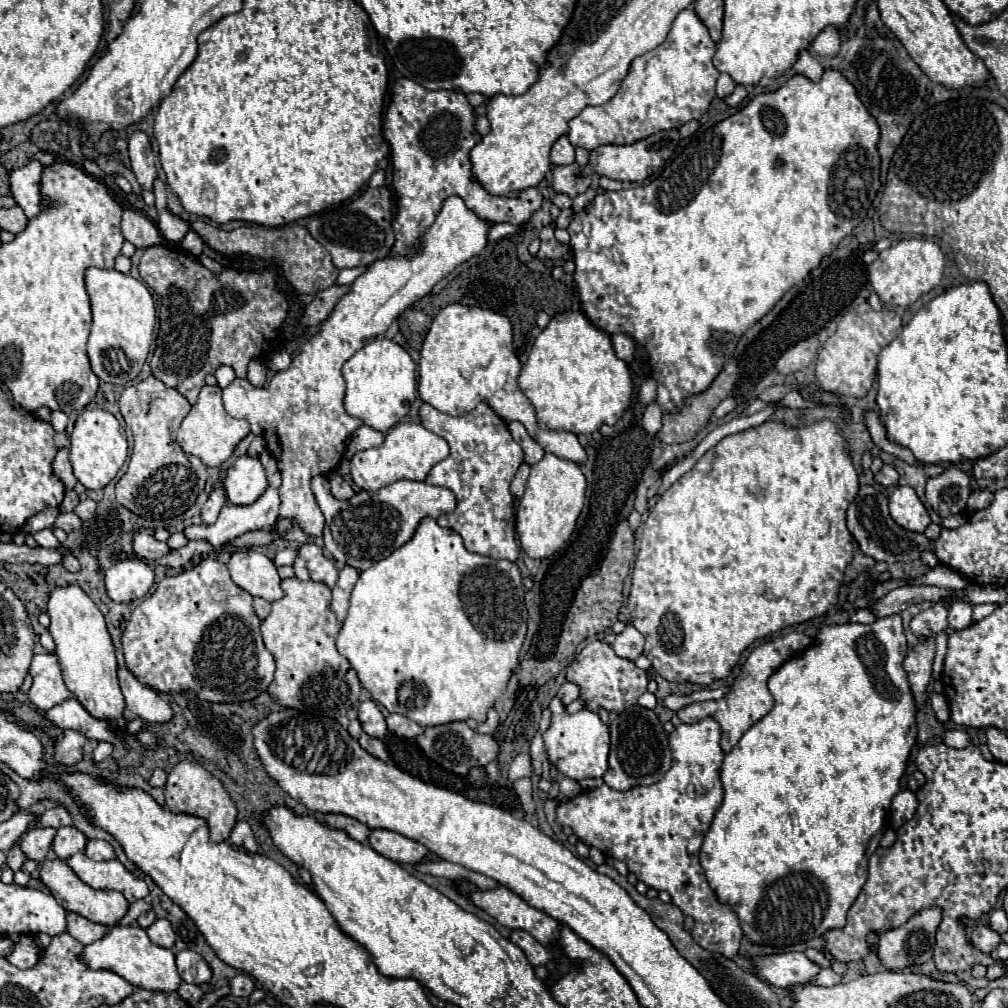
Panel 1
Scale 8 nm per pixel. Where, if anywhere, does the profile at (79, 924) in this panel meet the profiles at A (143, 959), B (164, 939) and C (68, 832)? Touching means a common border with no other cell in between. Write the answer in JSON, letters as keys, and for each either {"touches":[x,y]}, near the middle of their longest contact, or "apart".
{"A":{"touches":[100,937]},"B":"apart","C":"apart"}

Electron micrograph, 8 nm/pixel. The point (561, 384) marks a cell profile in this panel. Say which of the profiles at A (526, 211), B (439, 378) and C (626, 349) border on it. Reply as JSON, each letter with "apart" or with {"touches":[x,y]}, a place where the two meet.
{"A":"apart","B":{"touches":[534,409]},"C":{"touches":[616,353]}}

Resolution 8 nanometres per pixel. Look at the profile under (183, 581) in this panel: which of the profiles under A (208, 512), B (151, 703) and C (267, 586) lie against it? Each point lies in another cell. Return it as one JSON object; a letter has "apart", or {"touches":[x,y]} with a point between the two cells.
{"A":"apart","B":{"touches":[140,681]},"C":{"touches":[235,583]}}

